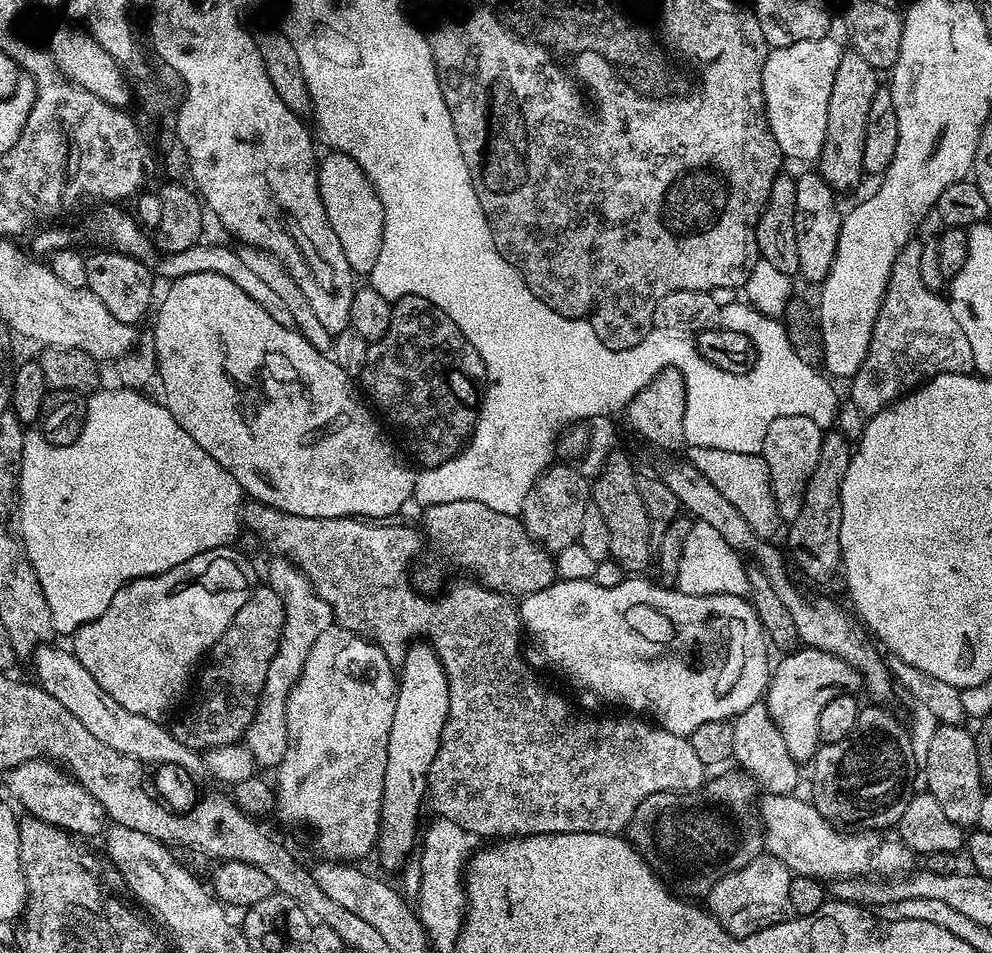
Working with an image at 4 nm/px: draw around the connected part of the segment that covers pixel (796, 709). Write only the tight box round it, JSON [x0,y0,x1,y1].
[768,646,862,762]

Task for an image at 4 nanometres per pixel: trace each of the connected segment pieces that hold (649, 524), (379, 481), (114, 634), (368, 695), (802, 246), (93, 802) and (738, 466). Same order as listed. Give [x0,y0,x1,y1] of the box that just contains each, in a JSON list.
[[591,450,654,574],[150,274,416,522],[70,546,257,721],[274,626,396,862],[794,171,841,282],[6,760,106,837],[687,446,782,540]]

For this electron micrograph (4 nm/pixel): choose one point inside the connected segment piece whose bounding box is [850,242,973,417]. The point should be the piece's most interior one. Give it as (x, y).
(916, 337)

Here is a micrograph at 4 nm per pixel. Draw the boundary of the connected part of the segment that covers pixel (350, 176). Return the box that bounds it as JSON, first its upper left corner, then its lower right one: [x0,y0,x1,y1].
[316,151,384,274]

